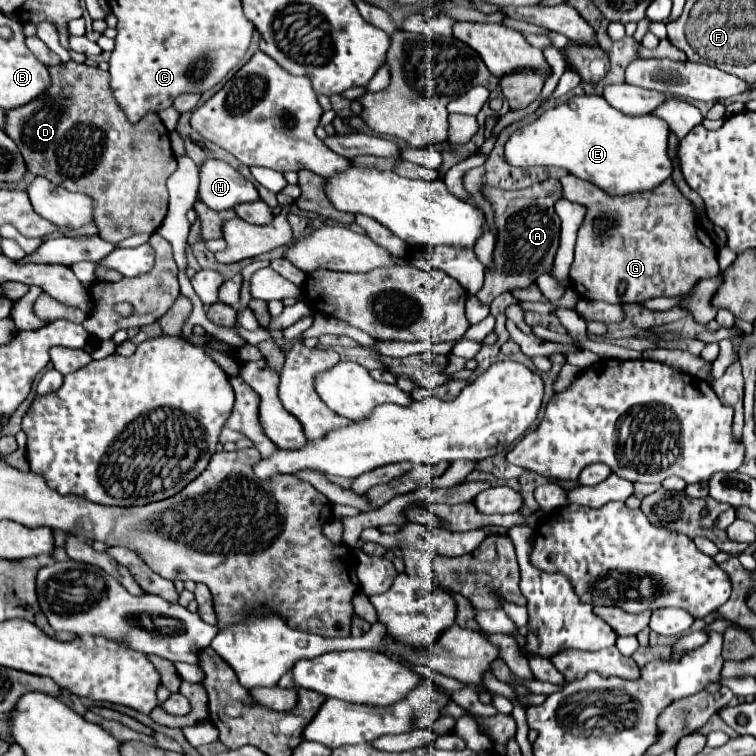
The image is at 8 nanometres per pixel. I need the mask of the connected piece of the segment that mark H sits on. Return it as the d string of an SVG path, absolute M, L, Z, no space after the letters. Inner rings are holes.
M204 159L198 167L200 187L198 199L214 211L232 209L240 203L258 201L256 187L236 169L218 159Z

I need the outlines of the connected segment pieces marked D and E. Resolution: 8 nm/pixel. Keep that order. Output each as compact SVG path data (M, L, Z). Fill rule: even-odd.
M68 61L52 65L50 81L50 89L42 93L42 97L36 97L30 101L30 105L6 111L4 131L18 145L22 157L26 159L26 167L34 175L42 175L64 189L92 197L96 203L94 219L102 239L118 243L134 233L154 233L168 213L166 179L176 171L170 137L158 115L148 113L140 123L132 125L112 97L108 71L90 67L86 63Z
M572 95L564 103L544 111L532 123L516 129L504 145L504 159L508 165L520 167L520 169L536 167L536 165L566 169L568 173L598 185L610 195L650 191L672 175L672 163L668 159L666 121L654 115L644 115L644 117L624 115L618 109L614 109L610 103L606 103L606 99L600 95Z

